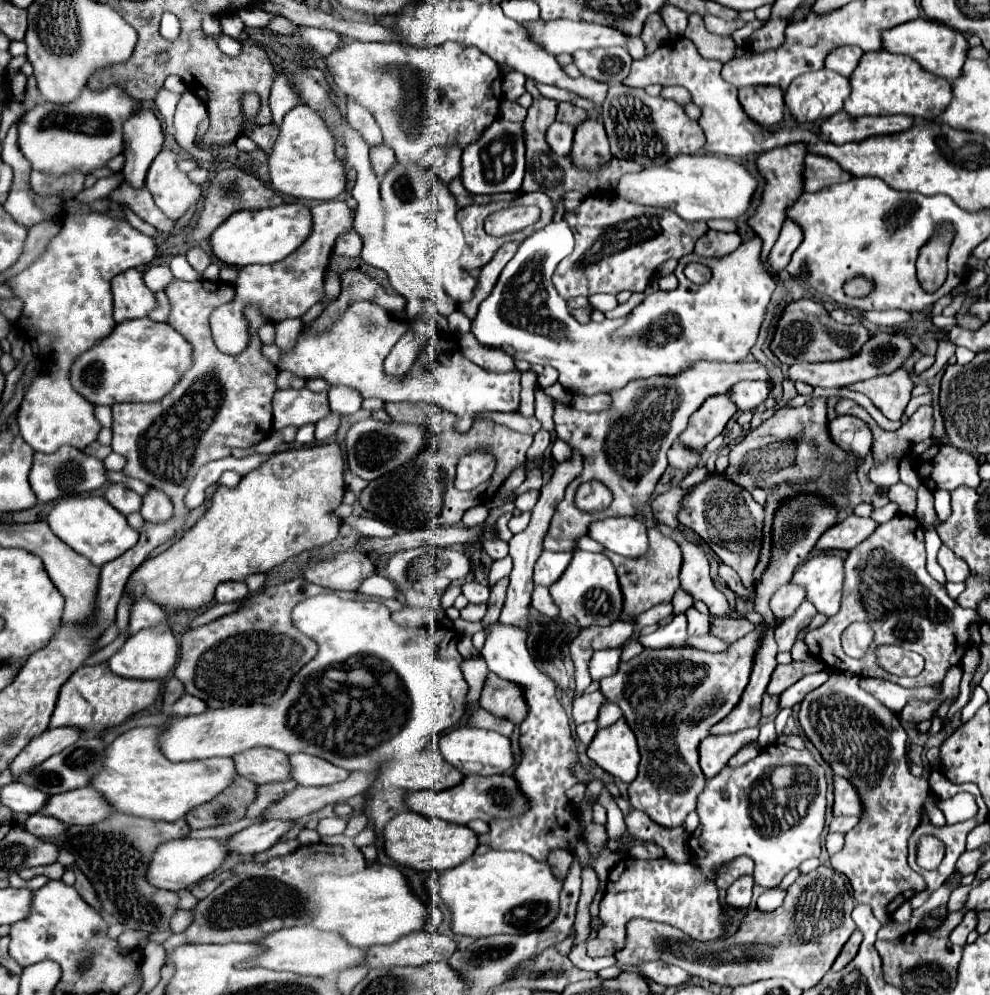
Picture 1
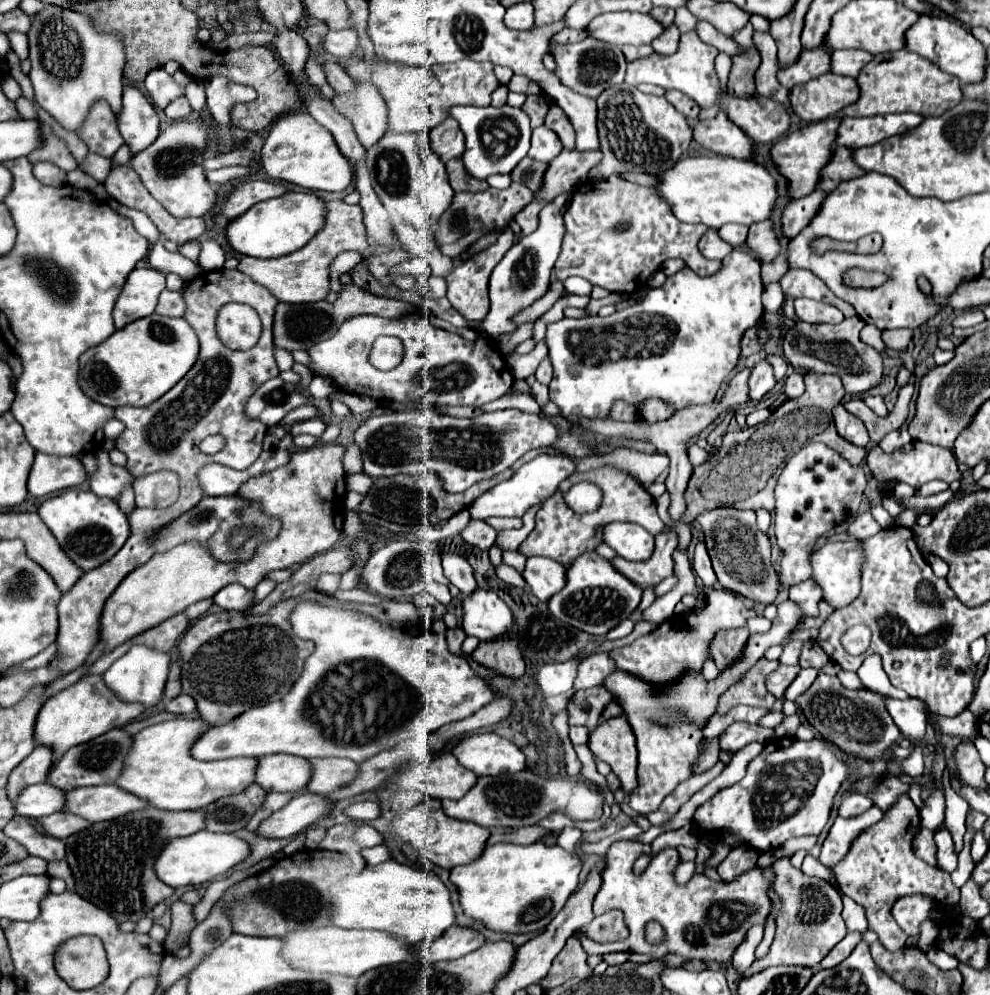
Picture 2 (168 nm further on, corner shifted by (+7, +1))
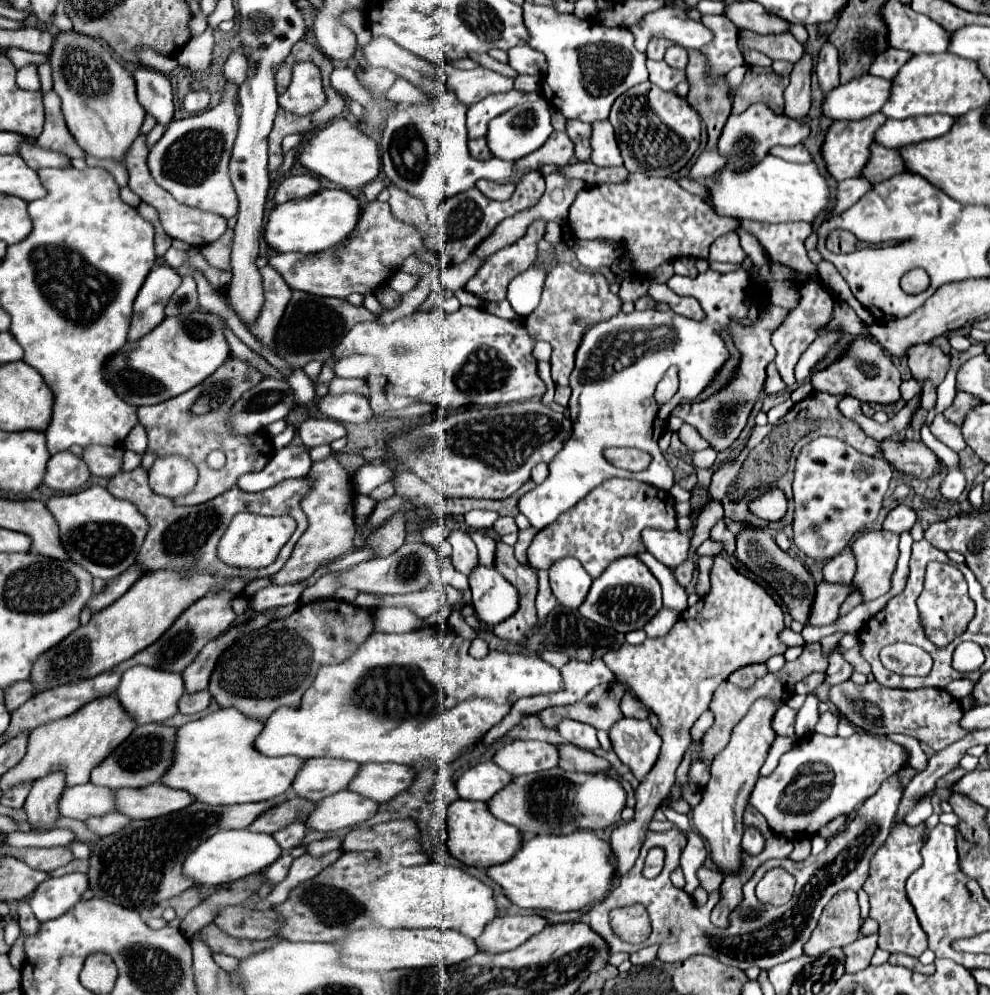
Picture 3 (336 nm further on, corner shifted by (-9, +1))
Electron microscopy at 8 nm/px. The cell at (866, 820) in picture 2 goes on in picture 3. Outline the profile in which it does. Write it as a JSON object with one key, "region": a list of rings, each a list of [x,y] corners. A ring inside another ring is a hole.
{"region":[[[892,775],[882,783],[882,787],[878,789],[876,795],[868,797],[868,801],[864,801],[860,805],[860,809],[856,811],[856,817],[844,827],[844,831],[840,831],[838,835],[834,835],[828,841],[826,849],[820,855],[816,855],[816,857],[810,855],[804,861],[770,859],[770,861],[762,863],[756,869],[756,873],[752,875],[752,879],[744,885],[744,889],[742,889],[744,899],[732,911],[732,917],[728,917],[728,927],[724,927],[724,929],[712,925],[712,921],[710,921],[710,913],[716,907],[716,903],[720,901],[720,889],[712,891],[704,905],[696,905],[696,901],[690,893],[686,893],[684,889],[678,889],[670,883],[670,873],[678,867],[678,859],[680,859],[680,855],[686,847],[686,835],[676,827],[672,827],[670,831],[664,831],[664,833],[648,831],[636,865],[620,879],[618,889],[614,889],[602,903],[598,903],[590,911],[586,921],[592,927],[592,931],[600,933],[600,937],[604,937],[604,941],[608,941],[610,953],[616,953],[616,951],[632,953],[632,951],[640,949],[640,945],[630,945],[630,943],[618,941],[614,937],[612,929],[610,929],[608,915],[614,907],[626,907],[626,905],[642,903],[648,909],[650,921],[652,921],[652,935],[642,945],[660,945],[660,949],[658,949],[660,961],[668,961],[668,963],[684,961],[684,959],[700,953],[700,955],[716,957],[724,965],[732,965],[732,967],[738,967],[742,971],[746,971],[748,967],[772,969],[778,963],[786,963],[786,961],[802,955],[802,947],[808,941],[812,929],[816,927],[824,905],[838,891],[842,891],[842,889],[858,891],[864,885],[864,881],[868,877],[868,863],[870,863],[872,855],[876,853],[876,849],[884,843],[884,839],[890,833],[900,797],[902,797],[900,783],[898,783],[896,775]],[[652,847],[662,847],[666,851],[664,869],[656,877],[656,881],[642,877],[644,859],[646,859],[648,849],[652,849]],[[772,867],[782,867],[788,873],[792,873],[794,879],[796,879],[794,897],[786,905],[780,905],[780,907],[764,905],[754,895],[754,887],[764,877],[764,873]],[[762,929],[764,929],[764,933],[756,933],[756,931],[762,931]]]}

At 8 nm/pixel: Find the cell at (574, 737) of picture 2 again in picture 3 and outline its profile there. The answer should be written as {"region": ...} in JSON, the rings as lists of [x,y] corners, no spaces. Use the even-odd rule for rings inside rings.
{"region":[[[562,721],[558,725],[558,731],[568,743],[572,743],[580,749],[594,751],[594,749],[600,747],[598,737],[596,737],[596,729],[592,729],[590,725],[584,725],[584,723],[578,723],[578,721]]]}

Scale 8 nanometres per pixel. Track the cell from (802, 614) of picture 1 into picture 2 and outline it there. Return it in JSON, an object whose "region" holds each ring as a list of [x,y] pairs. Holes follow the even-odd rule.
{"region":[[[806,579],[802,583],[792,585],[790,599],[804,609],[804,617],[816,617],[818,615],[818,601],[822,599],[822,589],[814,579]]]}

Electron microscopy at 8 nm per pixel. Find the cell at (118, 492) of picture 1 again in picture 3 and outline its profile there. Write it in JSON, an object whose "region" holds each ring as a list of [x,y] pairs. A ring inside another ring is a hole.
{"region":[[[90,445],[84,449],[84,461],[90,467],[92,475],[112,479],[116,473],[122,471],[122,447],[102,447],[102,445]]]}

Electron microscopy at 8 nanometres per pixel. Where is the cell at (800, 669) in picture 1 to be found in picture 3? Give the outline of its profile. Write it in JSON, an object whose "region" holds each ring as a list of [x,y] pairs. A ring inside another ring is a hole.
{"region":[[[810,673],[808,677],[804,677],[802,681],[798,681],[796,683],[796,693],[800,693],[800,695],[810,695],[810,693],[814,693],[814,689],[822,683],[822,679],[824,679],[824,673]]]}

